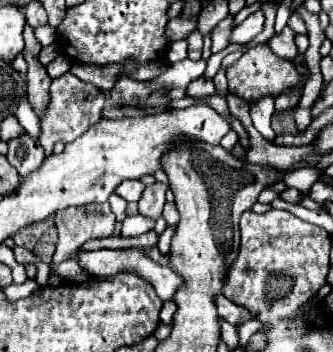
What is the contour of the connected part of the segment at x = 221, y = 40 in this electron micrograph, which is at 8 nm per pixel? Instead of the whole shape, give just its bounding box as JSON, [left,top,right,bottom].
[212,16,232,52]

